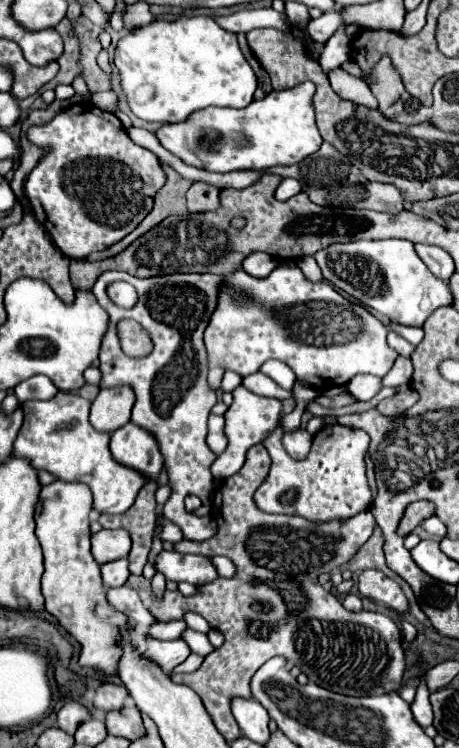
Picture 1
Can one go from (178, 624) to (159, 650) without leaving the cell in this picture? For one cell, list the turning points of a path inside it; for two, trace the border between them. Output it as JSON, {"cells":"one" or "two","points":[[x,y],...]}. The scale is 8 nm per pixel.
{"cells":"two","points":[[147,635],[161,640],[174,640],[182,638]]}

